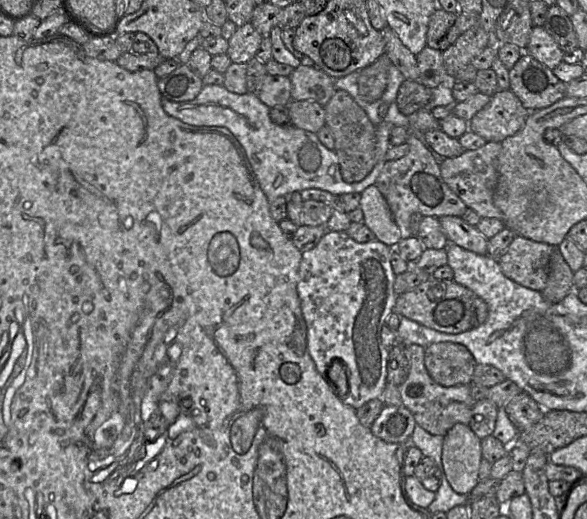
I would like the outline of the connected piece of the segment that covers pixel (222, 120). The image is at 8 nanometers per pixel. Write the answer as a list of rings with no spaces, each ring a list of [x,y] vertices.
[[[204,85],[191,101],[173,102],[162,98],[163,110],[181,122],[198,127],[223,127],[229,130],[242,146],[259,186],[268,201],[294,191],[320,189],[334,195],[361,194],[374,185],[384,165],[383,158],[390,146],[390,132],[395,126],[382,122],[376,127],[377,163],[360,182],[348,184],[340,173],[339,159],[334,150],[326,148],[316,133],[293,125],[280,126],[269,117],[270,108],[256,94],[236,94],[223,85]]]

